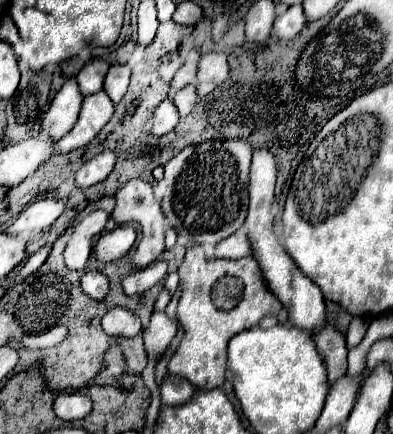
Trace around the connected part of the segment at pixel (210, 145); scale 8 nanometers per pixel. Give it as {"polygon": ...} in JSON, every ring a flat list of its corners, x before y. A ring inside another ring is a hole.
{"polygon":[[210,140,184,148,164,166,166,194,162,212,170,226,198,244,218,244,246,220,248,212,248,168,252,146,242,140]]}

